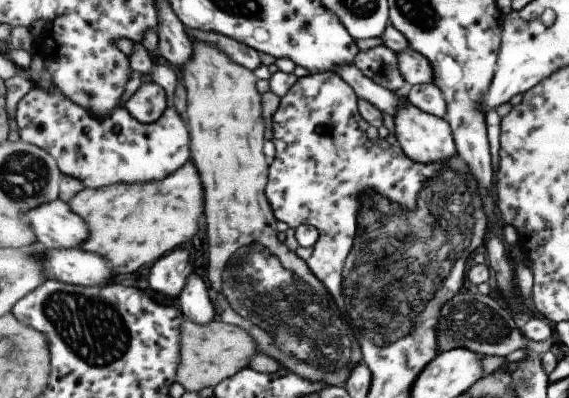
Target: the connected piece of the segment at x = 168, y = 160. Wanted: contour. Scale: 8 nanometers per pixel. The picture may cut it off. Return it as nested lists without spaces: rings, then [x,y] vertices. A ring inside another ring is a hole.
[[[155,61],[149,74],[131,72],[131,78],[125,86],[121,106],[113,110],[113,114],[105,118],[95,118],[85,108],[79,104],[67,100],[59,88],[53,87],[53,90],[44,90],[42,87],[35,87],[23,96],[23,99],[17,104],[16,120],[19,126],[19,136],[23,142],[33,144],[42,150],[45,150],[52,158],[55,158],[59,171],[62,175],[71,176],[79,180],[84,187],[89,189],[99,189],[105,186],[112,186],[118,183],[127,184],[145,184],[145,182],[161,182],[163,178],[169,177],[175,170],[179,170],[187,160],[189,160],[189,132],[185,119],[177,113],[174,108],[174,94],[179,84],[177,74],[171,66],[167,64],[158,64]],[[147,82],[155,82],[163,88],[166,96],[165,113],[156,122],[150,124],[141,124],[131,116],[125,108],[129,98]]]

